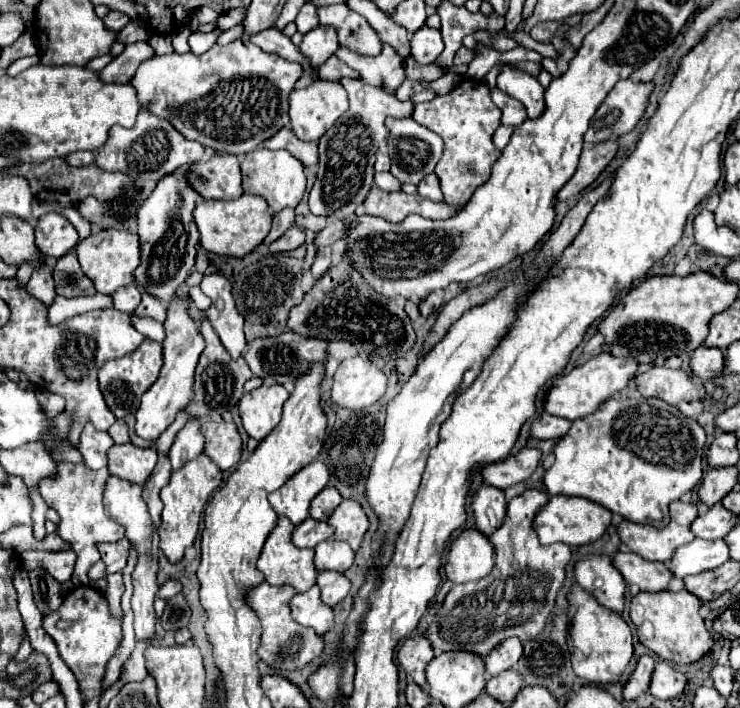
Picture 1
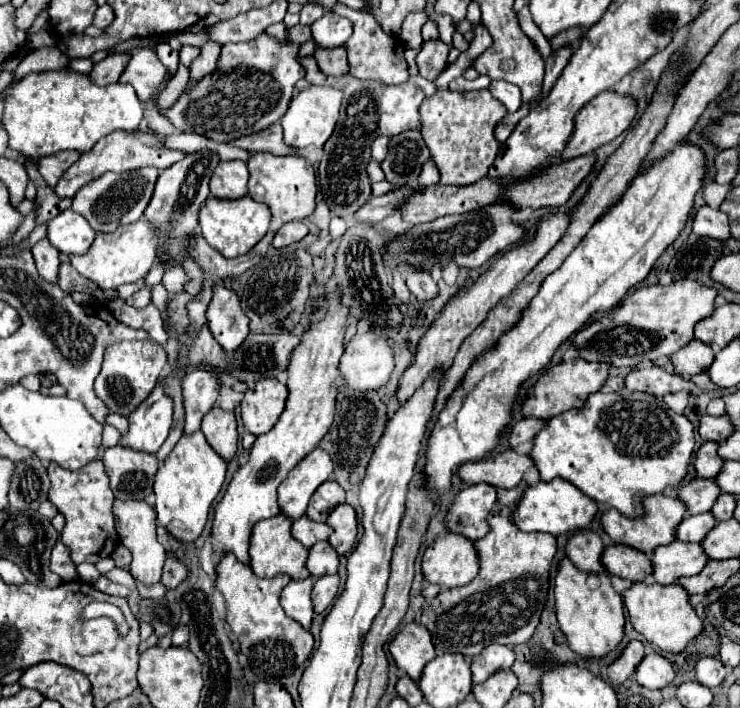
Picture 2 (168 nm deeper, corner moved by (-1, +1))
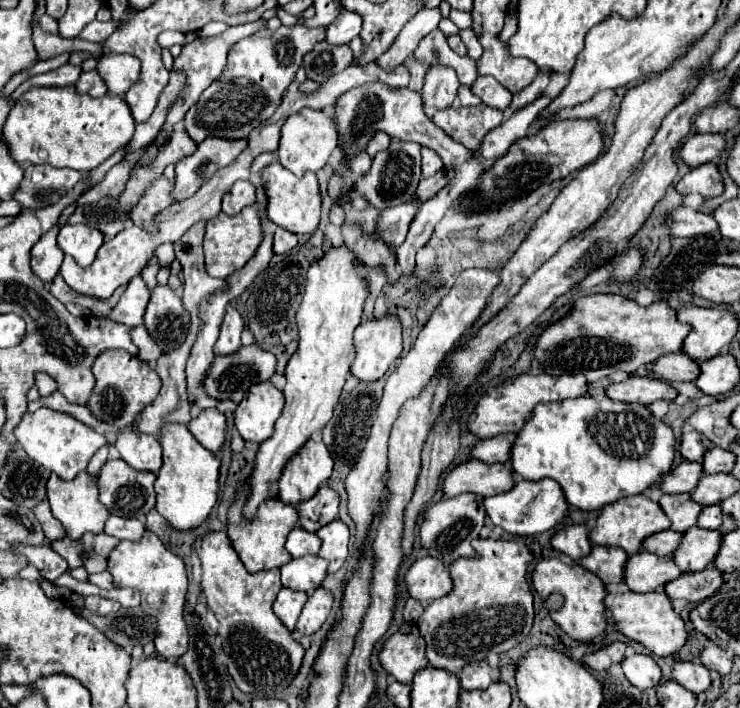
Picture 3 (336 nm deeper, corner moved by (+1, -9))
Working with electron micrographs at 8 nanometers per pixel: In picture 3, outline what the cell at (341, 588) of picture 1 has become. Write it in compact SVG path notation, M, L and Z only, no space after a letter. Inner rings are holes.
M316 588L314 594L304 604L304 610L296 624L296 632L300 632L302 636L310 636L318 632L326 622L330 610L332 610L332 594L324 588Z

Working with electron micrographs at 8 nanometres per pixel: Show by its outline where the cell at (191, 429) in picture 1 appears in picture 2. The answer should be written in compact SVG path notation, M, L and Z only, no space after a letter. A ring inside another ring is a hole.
M194 368L192 374L184 376L182 392L184 392L184 408L186 408L186 422L184 434L194 434L200 430L202 416L214 406L218 398L218 376L208 372L206 368Z

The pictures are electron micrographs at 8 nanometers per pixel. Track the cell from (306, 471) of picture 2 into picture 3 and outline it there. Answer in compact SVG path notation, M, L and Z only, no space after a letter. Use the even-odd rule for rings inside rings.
M310 438L290 462L286 462L278 482L278 498L292 506L312 498L318 486L330 478L332 464L324 442Z

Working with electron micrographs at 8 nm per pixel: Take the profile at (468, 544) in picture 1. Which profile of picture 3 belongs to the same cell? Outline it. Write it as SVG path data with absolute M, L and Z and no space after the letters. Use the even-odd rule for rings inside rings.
M432 556L418 558L404 574L404 584L414 600L436 600L452 590L448 568Z

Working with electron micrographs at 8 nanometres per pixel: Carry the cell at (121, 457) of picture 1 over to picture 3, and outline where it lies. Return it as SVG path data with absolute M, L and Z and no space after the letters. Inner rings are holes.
M108 460L100 474L98 474L98 490L100 490L100 502L108 508L110 514L122 516L122 518L142 518L146 516L156 502L154 494L154 480L156 474L152 472L136 472L124 460Z

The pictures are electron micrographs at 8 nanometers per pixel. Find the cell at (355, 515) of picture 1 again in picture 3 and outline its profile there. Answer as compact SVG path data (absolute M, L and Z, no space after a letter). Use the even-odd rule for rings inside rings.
M334 520L326 526L322 526L316 532L316 536L322 542L318 556L326 558L330 562L328 564L328 574L340 570L342 564L346 562L346 558L348 558L348 540L350 540L348 526L342 520Z

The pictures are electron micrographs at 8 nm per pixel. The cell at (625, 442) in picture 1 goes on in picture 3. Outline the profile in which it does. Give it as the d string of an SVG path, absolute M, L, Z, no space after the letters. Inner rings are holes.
M580 396L536 406L536 410L532 410L532 418L528 418L528 422L524 422L516 432L510 460L514 472L524 480L556 480L564 490L568 506L578 510L600 510L624 496L642 494L646 488L656 484L672 466L674 444L672 428L662 420L656 420L646 406L614 402L610 398L596 400L592 396Z

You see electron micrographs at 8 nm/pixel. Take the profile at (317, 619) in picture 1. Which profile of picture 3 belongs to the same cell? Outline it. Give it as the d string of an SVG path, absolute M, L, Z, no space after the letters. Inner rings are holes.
M282 588L278 592L278 598L274 602L274 614L280 618L280 622L290 632L294 632L294 626L298 622L298 616L300 616L306 600L308 600L306 592L296 592L296 590L290 590L290 588Z

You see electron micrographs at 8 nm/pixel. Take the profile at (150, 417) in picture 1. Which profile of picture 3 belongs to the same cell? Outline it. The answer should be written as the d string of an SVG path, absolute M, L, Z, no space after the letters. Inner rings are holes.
M128 428L118 436L116 448L120 450L122 460L130 464L134 470L156 474L162 466L162 448L158 440L150 434L140 434Z

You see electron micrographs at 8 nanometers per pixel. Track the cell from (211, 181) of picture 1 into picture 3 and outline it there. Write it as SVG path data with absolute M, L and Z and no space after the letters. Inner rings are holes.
M240 180L234 182L234 186L230 188L230 192L222 198L222 212L226 214L238 214L244 206L252 206L256 202L256 188L252 182Z

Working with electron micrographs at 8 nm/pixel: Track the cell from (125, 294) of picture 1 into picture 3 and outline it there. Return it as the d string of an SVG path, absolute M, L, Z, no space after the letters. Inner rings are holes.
M138 274L136 278L132 278L132 282L126 288L126 292L122 294L120 302L104 318L126 324L126 326L140 326L148 298L150 298L150 290L146 288L142 276Z

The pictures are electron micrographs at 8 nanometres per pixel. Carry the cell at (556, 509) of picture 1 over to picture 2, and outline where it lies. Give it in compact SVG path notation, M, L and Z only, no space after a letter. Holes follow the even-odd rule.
M554 478L552 482L540 482L528 486L522 494L520 504L514 512L514 522L522 532L548 532L552 536L560 534L574 534L578 530L586 530L598 512L598 504L582 494L574 484Z

